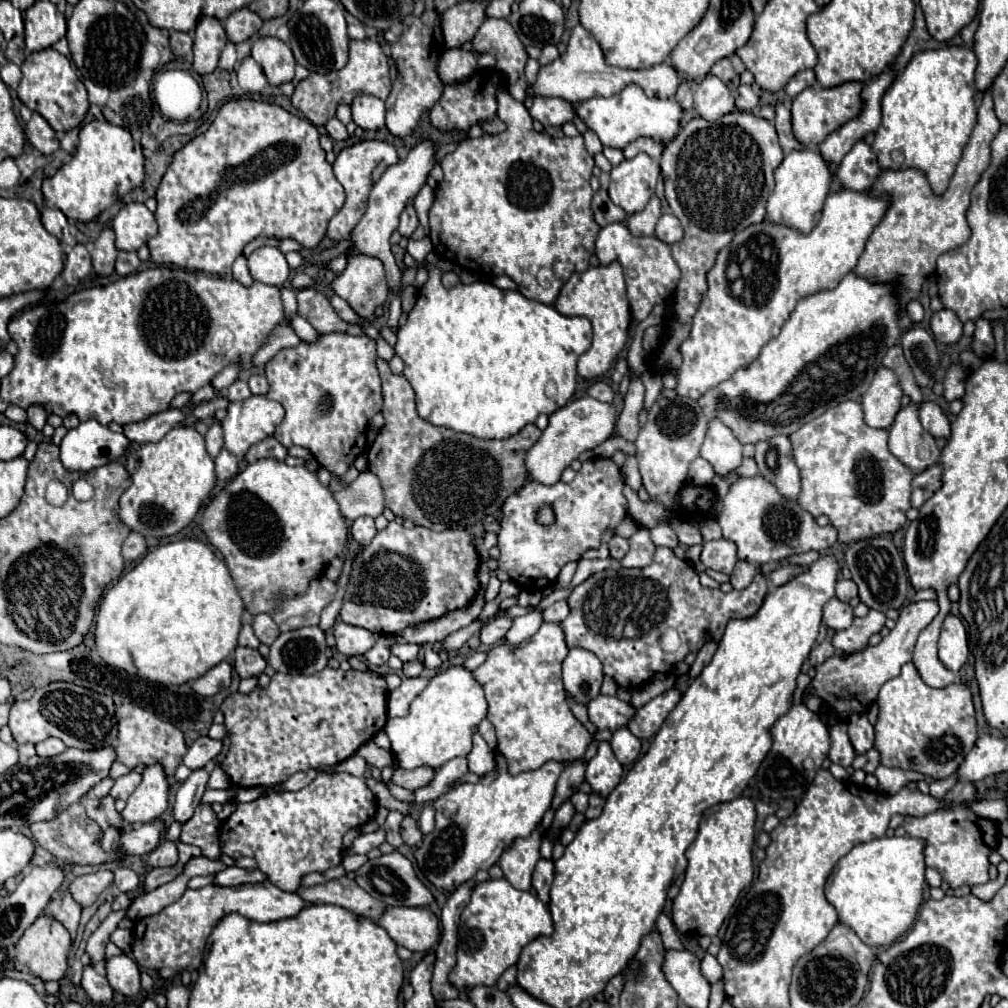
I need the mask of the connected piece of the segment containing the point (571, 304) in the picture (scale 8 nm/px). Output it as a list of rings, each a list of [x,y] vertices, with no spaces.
[[[617,261],[609,265],[599,265],[599,267],[589,267],[583,273],[573,273],[571,279],[563,285],[555,309],[561,315],[573,317],[581,315],[587,317],[593,325],[593,343],[589,351],[585,351],[579,361],[577,361],[577,373],[585,379],[595,379],[601,377],[609,371],[613,359],[619,355],[623,345],[627,343],[627,327],[631,321],[631,311],[629,311],[629,301],[625,297],[625,281],[623,281],[623,271]]]

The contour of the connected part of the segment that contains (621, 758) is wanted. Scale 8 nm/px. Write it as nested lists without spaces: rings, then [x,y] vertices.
[[[617,729],[611,739],[611,747],[621,765],[633,763],[641,753],[641,743],[629,729]]]

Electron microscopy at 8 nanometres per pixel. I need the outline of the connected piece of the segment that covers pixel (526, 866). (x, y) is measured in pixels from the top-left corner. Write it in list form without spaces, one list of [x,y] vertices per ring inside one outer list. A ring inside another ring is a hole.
[[[541,825],[529,835],[529,837],[517,837],[503,853],[499,859],[499,867],[503,869],[505,879],[515,887],[515,889],[531,889],[531,875],[533,869],[539,861],[539,845],[541,845]]]

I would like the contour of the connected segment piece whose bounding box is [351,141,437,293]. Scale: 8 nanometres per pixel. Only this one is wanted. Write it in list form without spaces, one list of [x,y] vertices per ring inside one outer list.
[[[421,141],[417,143],[409,155],[401,161],[391,165],[383,177],[373,185],[371,195],[369,195],[369,203],[367,203],[367,211],[363,215],[363,219],[359,221],[359,225],[353,229],[351,233],[351,241],[355,243],[353,253],[367,253],[373,257],[379,257],[385,265],[387,271],[387,279],[389,279],[389,289],[391,293],[399,293],[399,285],[401,285],[401,269],[395,263],[395,257],[391,253],[391,245],[389,245],[389,237],[391,233],[397,229],[399,225],[399,215],[401,211],[415,199],[415,195],[419,193],[419,189],[425,185],[429,171],[435,167],[437,163],[437,145],[433,141]]]

